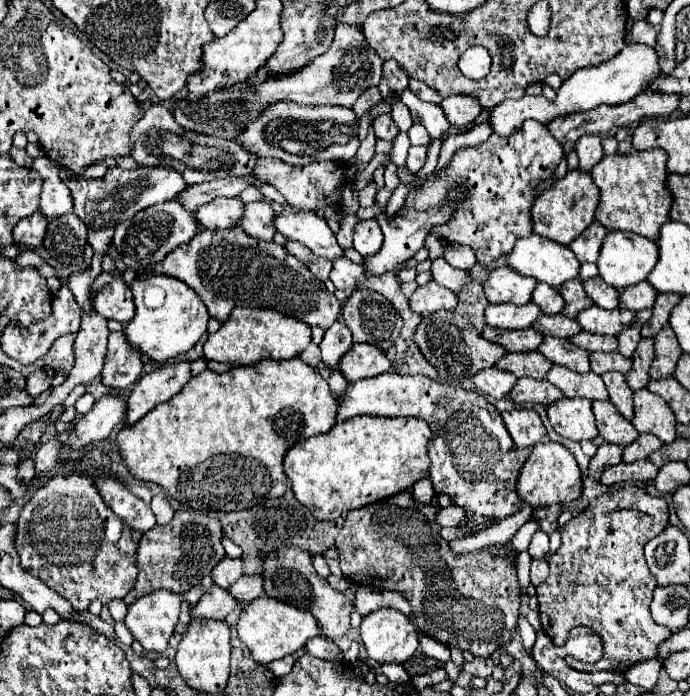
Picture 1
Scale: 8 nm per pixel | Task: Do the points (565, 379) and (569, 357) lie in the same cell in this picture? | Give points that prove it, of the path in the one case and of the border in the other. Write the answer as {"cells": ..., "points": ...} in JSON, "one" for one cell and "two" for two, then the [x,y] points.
{"cells":"two","points":[[553,364],[558,364],[564,366],[565,368],[568,368],[569,370],[574,370],[575,372],[580,373],[589,373],[591,371]]}

